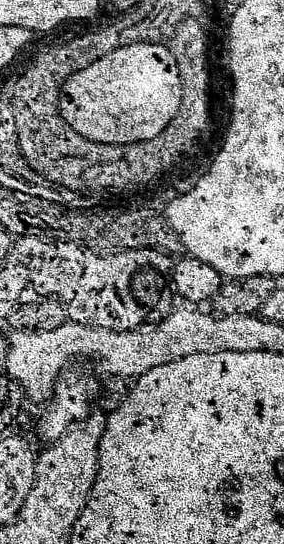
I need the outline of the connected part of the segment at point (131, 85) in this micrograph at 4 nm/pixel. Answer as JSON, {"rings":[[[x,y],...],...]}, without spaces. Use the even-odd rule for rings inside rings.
{"rings":[[[168,45],[117,47],[98,63],[78,71],[59,97],[65,125],[99,145],[133,145],[154,139],[170,127],[183,101],[178,63]]]}

